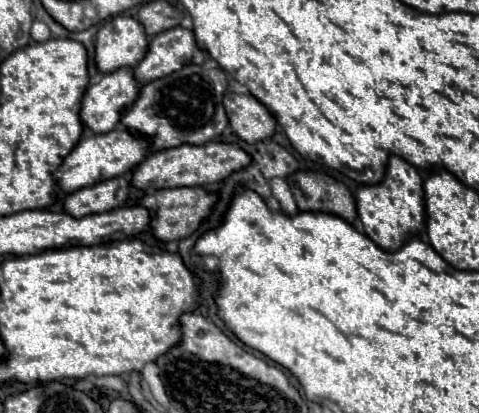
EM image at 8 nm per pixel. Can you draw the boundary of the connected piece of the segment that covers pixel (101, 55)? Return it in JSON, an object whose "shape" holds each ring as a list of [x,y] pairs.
{"shape":[[[116,16],[108,22],[102,24],[102,28],[98,30],[98,38],[96,38],[96,64],[100,72],[114,72],[118,68],[124,66],[134,66],[138,64],[138,60],[142,60],[142,56],[146,56],[146,44],[148,44],[148,36],[140,24],[140,20],[132,18],[132,16]]]}

